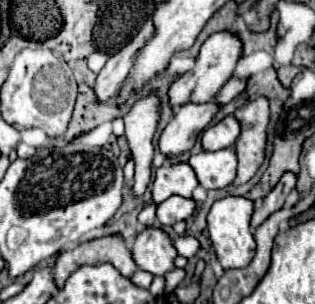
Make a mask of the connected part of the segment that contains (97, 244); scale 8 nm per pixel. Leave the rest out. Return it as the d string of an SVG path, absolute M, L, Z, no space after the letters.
M110 234L110 236L94 238L90 242L82 242L72 250L60 252L54 266L56 286L62 286L62 282L66 282L74 266L82 266L86 262L112 262L128 278L138 268L134 262L132 250L126 246L122 234Z

